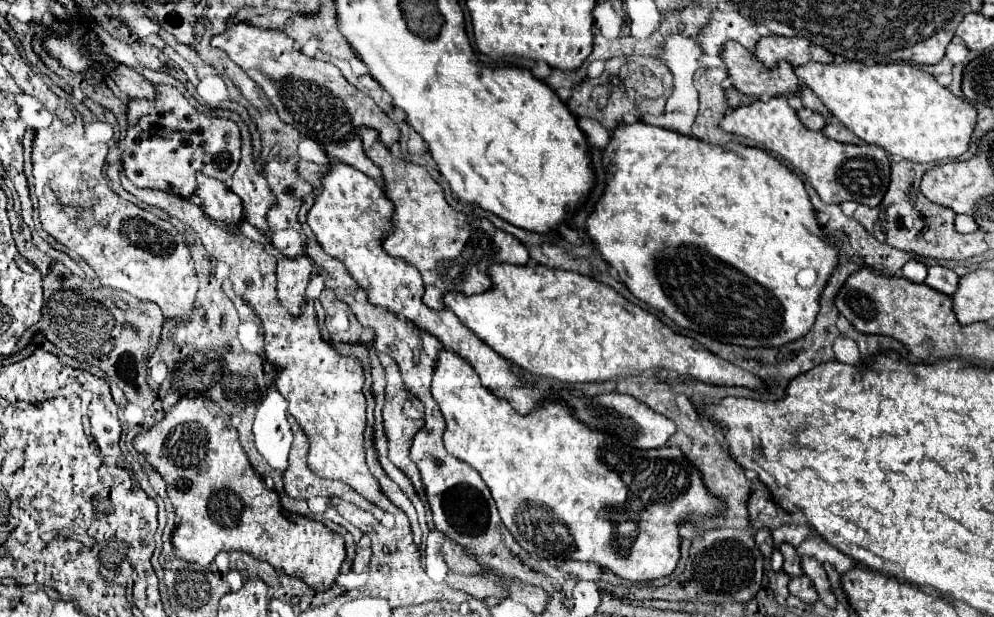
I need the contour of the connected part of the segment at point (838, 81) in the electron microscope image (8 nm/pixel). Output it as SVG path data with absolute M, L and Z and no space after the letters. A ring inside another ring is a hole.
M809 62L797 66L795 74L801 84L815 92L833 118L857 134L865 144L881 146L891 156L923 164L959 158L967 150L977 118L975 108L939 86L931 74L911 64L865 66L863 62Z

